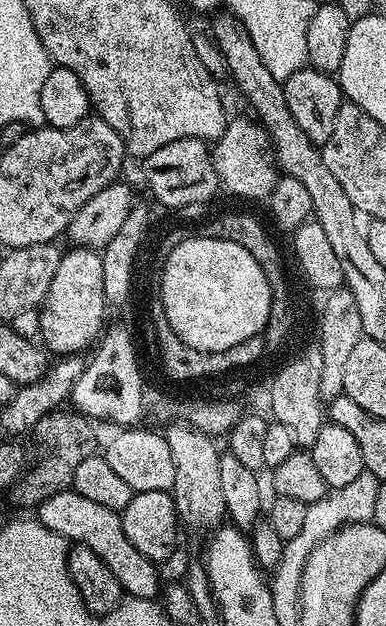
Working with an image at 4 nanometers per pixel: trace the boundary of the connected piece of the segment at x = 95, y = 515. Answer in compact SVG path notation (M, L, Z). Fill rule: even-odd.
M69 489L62 490L57 496L49 496L49 500L42 502L37 508L37 518L45 528L57 532L62 538L93 548L93 552L97 552L97 556L101 556L101 560L109 564L109 572L117 576L124 595L132 598L160 597L160 567L145 556L141 556L137 548L133 548L129 536L125 536L120 511L105 508L101 504L96 504L94 500L81 496L76 490Z

